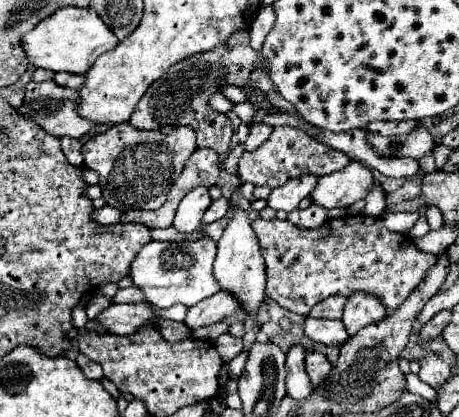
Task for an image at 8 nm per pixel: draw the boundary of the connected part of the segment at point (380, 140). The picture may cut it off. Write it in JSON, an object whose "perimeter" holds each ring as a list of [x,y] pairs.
{"perimeter":[[[419,126],[411,134],[403,134],[403,136],[397,136],[397,138],[367,132],[367,142],[373,146],[373,150],[377,154],[387,156],[387,158],[405,158],[405,156],[409,156],[409,158],[419,160],[425,154],[429,154],[431,148],[433,148],[433,136],[423,126]]]}

